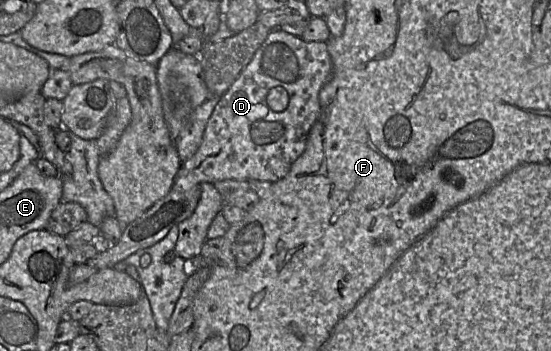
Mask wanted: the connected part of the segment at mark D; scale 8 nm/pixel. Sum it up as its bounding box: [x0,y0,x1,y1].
[171,29,333,191]

